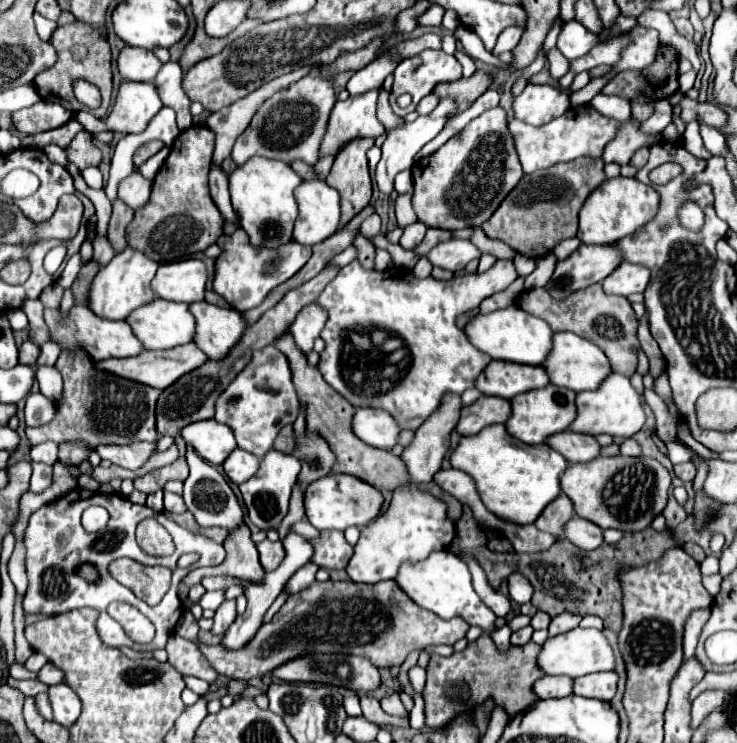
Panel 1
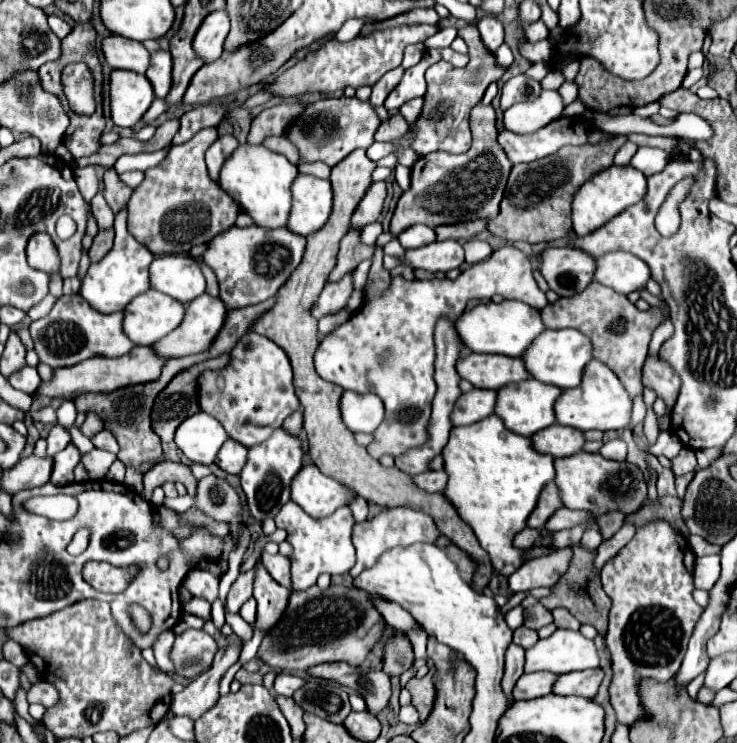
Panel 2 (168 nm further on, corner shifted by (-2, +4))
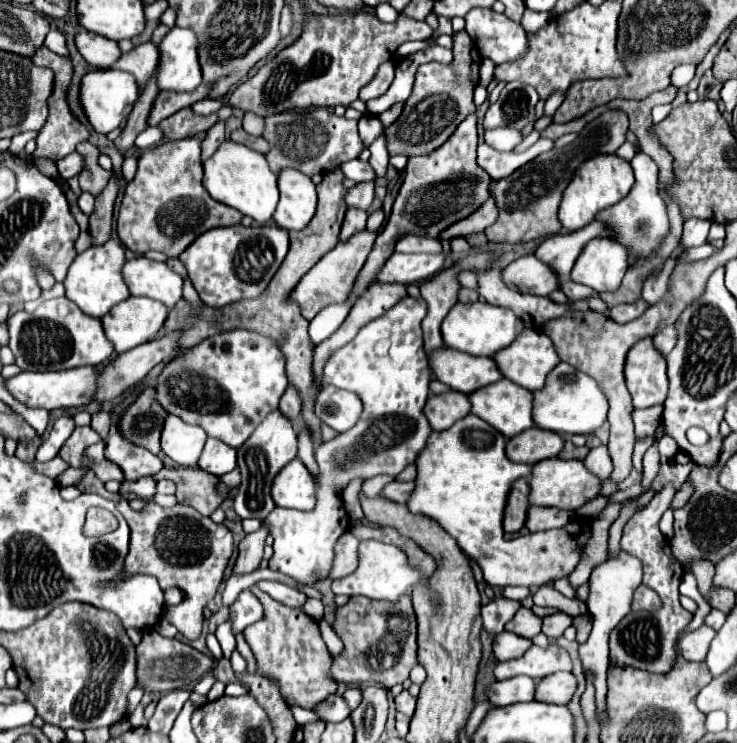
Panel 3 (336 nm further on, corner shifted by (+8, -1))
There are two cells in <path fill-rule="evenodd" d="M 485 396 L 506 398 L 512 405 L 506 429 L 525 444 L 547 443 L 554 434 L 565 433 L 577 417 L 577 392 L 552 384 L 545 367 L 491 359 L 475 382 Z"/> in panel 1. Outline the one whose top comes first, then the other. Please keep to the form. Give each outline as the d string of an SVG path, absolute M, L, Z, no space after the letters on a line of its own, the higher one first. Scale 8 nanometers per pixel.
M491 359L491 362L478 376L475 388L485 396L506 398L507 401L519 394L544 388L551 384L545 367L532 366Z
M552 383L529 393L519 394L509 401L512 412L506 421L506 429L510 435L525 444L547 443L554 434L565 433L577 417L577 392Z

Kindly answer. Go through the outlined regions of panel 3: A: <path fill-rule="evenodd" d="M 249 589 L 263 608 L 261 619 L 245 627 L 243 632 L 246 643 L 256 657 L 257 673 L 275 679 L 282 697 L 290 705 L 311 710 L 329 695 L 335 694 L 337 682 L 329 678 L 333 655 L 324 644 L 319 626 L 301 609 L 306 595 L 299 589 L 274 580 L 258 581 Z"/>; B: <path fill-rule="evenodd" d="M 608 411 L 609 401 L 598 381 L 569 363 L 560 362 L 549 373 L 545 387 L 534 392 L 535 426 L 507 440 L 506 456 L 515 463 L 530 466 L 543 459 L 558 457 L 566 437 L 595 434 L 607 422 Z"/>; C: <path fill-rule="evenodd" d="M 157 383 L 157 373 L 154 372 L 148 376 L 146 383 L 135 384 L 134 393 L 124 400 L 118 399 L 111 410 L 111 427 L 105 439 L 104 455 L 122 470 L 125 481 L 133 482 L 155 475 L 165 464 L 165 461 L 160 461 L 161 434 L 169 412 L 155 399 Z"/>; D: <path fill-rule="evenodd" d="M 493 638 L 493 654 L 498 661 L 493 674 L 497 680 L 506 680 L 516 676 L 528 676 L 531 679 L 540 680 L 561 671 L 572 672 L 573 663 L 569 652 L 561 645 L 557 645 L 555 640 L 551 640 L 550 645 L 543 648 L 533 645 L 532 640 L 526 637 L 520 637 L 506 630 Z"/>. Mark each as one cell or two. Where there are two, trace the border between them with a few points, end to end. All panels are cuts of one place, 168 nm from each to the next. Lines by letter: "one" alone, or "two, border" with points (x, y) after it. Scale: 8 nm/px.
A: two, border (257, 585), (274, 599), (300, 609)
B: two, border (535, 426), (554, 430), (566, 436)
C: two, border (154, 388), (148, 386), (122, 412), (120, 432), (131, 442), (159, 456)
D: two, border (532, 643), (521, 655), (498, 662)

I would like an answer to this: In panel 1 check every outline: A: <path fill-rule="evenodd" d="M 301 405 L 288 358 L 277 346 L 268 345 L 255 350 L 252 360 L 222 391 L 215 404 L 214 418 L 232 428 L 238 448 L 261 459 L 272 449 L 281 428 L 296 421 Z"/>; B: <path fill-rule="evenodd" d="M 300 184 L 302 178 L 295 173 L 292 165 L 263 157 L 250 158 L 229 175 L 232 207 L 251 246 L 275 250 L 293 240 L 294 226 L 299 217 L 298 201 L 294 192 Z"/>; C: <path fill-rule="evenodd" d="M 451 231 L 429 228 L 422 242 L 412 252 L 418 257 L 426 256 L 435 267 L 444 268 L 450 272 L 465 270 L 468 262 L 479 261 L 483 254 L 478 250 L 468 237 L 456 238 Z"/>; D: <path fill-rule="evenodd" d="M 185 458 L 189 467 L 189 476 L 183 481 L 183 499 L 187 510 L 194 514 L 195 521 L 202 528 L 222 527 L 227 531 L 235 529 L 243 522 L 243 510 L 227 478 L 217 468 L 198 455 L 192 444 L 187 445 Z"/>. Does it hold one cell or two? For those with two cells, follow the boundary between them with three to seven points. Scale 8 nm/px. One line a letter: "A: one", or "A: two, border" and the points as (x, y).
A: one
B: one
C: two, border (452, 234), (448, 239), (439, 241), (434, 245), (427, 252), (427, 256)
D: one

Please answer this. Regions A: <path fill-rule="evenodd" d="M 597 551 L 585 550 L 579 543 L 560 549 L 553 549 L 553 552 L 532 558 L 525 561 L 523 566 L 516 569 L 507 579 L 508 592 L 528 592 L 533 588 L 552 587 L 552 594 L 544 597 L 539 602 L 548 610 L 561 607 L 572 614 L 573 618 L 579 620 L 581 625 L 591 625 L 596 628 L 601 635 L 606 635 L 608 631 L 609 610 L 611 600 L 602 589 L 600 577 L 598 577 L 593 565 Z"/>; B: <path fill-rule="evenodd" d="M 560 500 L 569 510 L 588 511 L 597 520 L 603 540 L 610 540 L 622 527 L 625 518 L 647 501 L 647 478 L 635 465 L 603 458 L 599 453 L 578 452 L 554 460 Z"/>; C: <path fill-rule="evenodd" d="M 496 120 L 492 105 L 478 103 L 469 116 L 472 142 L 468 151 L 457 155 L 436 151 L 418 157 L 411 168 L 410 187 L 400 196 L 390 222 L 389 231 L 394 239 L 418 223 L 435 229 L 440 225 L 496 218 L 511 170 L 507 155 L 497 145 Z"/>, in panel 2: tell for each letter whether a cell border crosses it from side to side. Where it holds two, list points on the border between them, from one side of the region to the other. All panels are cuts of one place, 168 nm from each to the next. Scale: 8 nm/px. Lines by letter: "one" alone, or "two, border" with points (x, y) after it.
A: two, border (571, 546), (572, 556), (569, 565), (553, 587)
B: two, border (627, 515), (622, 511), (613, 510), (605, 511), (595, 517)
C: one

